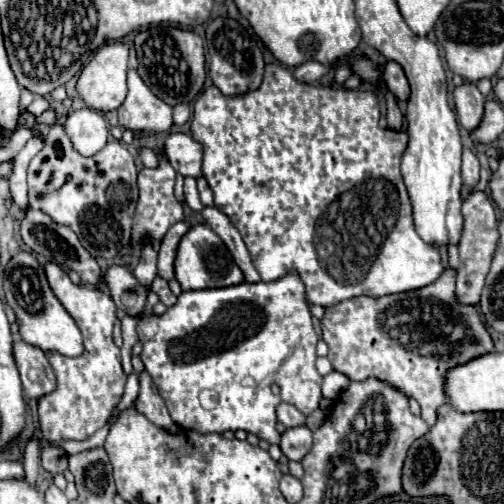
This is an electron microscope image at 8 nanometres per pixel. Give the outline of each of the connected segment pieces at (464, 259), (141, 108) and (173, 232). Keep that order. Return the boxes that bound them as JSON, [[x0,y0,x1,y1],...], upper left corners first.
[[456,193,500,305],[118,69,174,133],[158,221,188,281]]

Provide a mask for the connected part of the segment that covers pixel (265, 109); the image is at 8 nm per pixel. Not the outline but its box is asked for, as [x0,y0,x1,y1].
[192,63,444,309]

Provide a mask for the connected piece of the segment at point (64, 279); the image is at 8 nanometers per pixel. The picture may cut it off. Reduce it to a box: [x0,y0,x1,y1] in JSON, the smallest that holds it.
[38,261,126,443]

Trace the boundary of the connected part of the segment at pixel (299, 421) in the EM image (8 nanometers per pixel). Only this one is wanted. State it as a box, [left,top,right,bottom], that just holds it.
[276,403,306,427]

